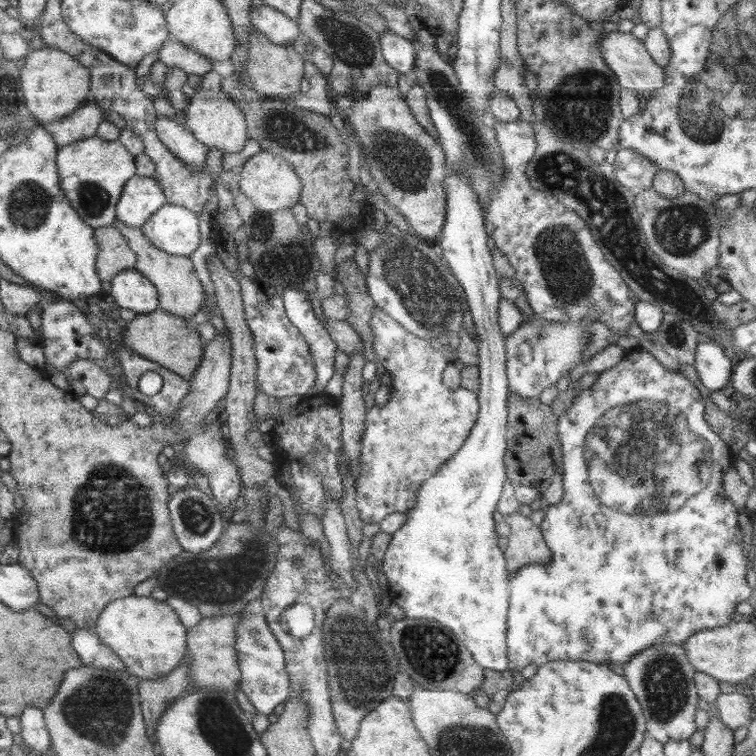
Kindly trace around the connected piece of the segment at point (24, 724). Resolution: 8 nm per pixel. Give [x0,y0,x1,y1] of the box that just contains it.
[20,707,55,754]

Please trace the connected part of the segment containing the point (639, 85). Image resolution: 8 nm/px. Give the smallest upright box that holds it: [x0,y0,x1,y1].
[601,31,665,100]

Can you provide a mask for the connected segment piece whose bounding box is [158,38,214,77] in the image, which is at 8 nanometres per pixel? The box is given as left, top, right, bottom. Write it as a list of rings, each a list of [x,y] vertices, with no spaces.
[[[171,38],[158,52],[158,59],[168,66],[169,69],[178,68],[188,75],[204,77],[214,68],[214,61],[210,61],[202,53],[195,52],[182,42]]]

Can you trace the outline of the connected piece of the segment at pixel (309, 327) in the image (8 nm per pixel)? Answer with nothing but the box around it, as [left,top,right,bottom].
[284,288,339,393]

